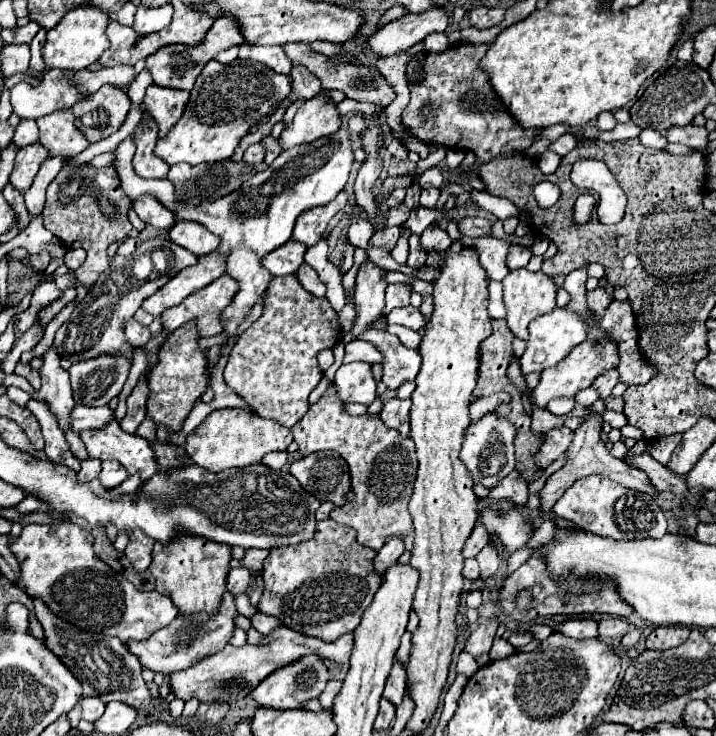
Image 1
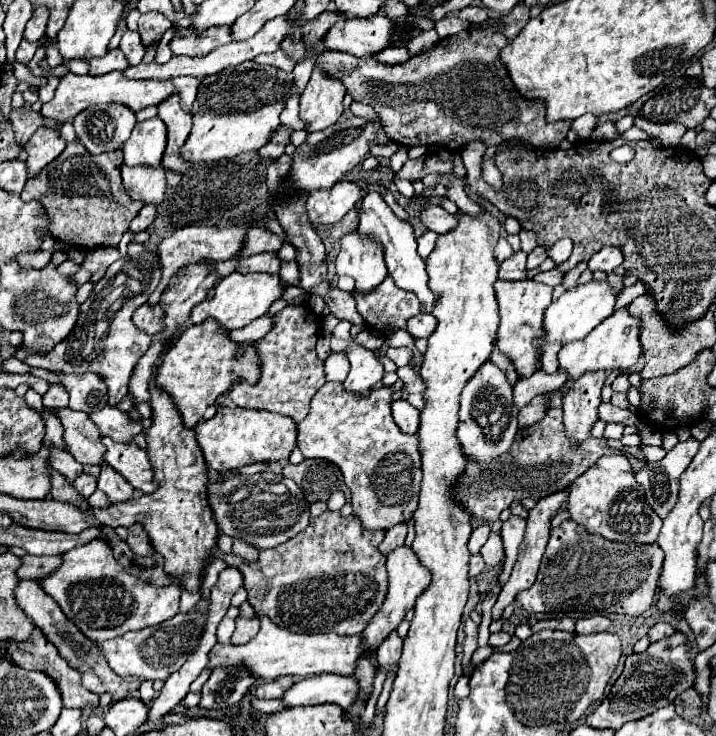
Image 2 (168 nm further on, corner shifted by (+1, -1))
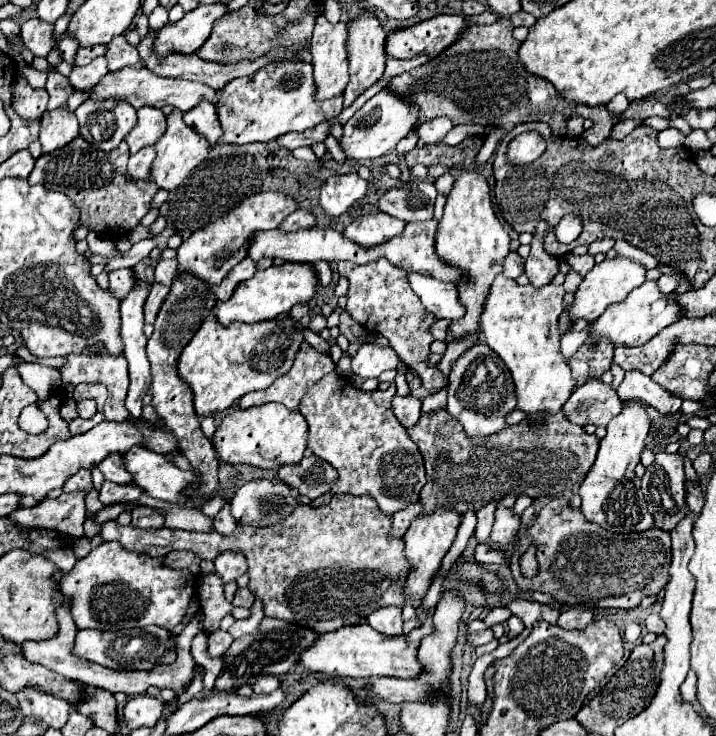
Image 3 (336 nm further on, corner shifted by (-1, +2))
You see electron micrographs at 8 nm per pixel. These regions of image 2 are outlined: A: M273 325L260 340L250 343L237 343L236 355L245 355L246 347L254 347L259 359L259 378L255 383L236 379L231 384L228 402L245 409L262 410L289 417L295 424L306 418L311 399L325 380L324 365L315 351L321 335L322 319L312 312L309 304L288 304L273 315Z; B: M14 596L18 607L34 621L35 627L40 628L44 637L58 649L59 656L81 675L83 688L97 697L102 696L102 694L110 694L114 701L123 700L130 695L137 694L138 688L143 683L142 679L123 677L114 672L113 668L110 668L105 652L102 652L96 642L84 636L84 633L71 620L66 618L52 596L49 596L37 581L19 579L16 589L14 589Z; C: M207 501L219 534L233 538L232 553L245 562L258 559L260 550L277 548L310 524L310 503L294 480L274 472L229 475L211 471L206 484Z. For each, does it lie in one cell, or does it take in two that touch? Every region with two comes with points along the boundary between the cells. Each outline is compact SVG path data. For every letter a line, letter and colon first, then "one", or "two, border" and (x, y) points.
A: one
B: one
C: two, border (233, 539), (243, 539), (259, 550)

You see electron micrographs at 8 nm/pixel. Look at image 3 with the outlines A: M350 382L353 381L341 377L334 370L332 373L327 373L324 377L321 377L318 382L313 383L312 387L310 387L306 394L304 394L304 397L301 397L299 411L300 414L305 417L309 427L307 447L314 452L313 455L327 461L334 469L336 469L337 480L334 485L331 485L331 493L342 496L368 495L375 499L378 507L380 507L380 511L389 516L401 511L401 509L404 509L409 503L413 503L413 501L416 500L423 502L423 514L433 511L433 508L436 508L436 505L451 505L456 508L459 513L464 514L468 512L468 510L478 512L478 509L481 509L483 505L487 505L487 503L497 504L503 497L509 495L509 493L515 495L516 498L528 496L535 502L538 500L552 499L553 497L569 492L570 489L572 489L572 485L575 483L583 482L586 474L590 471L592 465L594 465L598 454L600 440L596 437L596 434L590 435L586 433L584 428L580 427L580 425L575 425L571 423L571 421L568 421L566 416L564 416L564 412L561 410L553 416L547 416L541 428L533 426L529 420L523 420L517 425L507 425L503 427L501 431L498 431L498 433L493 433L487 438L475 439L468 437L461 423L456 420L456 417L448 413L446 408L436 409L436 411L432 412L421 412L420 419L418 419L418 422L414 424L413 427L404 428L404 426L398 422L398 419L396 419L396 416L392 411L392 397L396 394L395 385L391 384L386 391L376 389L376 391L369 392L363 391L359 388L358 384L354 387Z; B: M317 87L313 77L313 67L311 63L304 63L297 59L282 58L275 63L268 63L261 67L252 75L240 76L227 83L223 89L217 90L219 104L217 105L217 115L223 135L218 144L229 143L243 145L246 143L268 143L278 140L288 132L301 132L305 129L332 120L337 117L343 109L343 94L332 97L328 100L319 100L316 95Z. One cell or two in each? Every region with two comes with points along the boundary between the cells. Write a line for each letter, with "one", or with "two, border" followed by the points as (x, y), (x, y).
A: two, border (407, 428), (406, 433), (416, 445), (424, 465), (426, 480), (419, 490), (419, 499)
B: one

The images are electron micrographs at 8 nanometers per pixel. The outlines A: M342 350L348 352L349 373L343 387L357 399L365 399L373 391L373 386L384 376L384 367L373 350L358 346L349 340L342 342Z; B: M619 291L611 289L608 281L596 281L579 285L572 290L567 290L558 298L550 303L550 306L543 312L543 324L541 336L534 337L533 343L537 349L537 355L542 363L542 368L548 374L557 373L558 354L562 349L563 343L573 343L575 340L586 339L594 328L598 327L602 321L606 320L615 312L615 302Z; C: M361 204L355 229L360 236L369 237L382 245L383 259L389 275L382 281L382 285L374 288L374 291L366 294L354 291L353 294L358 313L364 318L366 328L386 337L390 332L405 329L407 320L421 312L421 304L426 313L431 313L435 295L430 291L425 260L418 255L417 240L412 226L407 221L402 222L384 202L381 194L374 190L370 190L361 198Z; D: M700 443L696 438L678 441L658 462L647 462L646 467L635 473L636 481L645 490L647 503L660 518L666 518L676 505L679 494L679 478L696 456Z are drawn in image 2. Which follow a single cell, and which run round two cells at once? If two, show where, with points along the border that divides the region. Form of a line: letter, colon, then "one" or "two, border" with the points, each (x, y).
A: one
B: two, border (562, 343), (560, 341), (548, 343), (541, 351), (539, 357)
C: two, border (389, 275), (399, 287), (410, 290), (421, 303)
D: one

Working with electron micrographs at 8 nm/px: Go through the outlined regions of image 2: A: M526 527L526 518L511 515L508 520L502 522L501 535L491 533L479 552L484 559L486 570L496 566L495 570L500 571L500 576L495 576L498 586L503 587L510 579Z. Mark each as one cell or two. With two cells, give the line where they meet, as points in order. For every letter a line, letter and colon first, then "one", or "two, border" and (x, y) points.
A: two, border (501, 535), (504, 557), (499, 568)

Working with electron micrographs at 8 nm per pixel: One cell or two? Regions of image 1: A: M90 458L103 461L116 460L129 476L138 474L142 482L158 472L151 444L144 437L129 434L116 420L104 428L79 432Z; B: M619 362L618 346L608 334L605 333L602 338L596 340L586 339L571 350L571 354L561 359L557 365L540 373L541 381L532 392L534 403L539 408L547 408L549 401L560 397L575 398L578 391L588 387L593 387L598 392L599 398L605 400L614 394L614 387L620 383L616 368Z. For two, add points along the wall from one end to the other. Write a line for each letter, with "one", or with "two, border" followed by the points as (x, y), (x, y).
A: one
B: two, border (615, 368), (610, 368), (599, 374), (591, 384), (592, 386)

